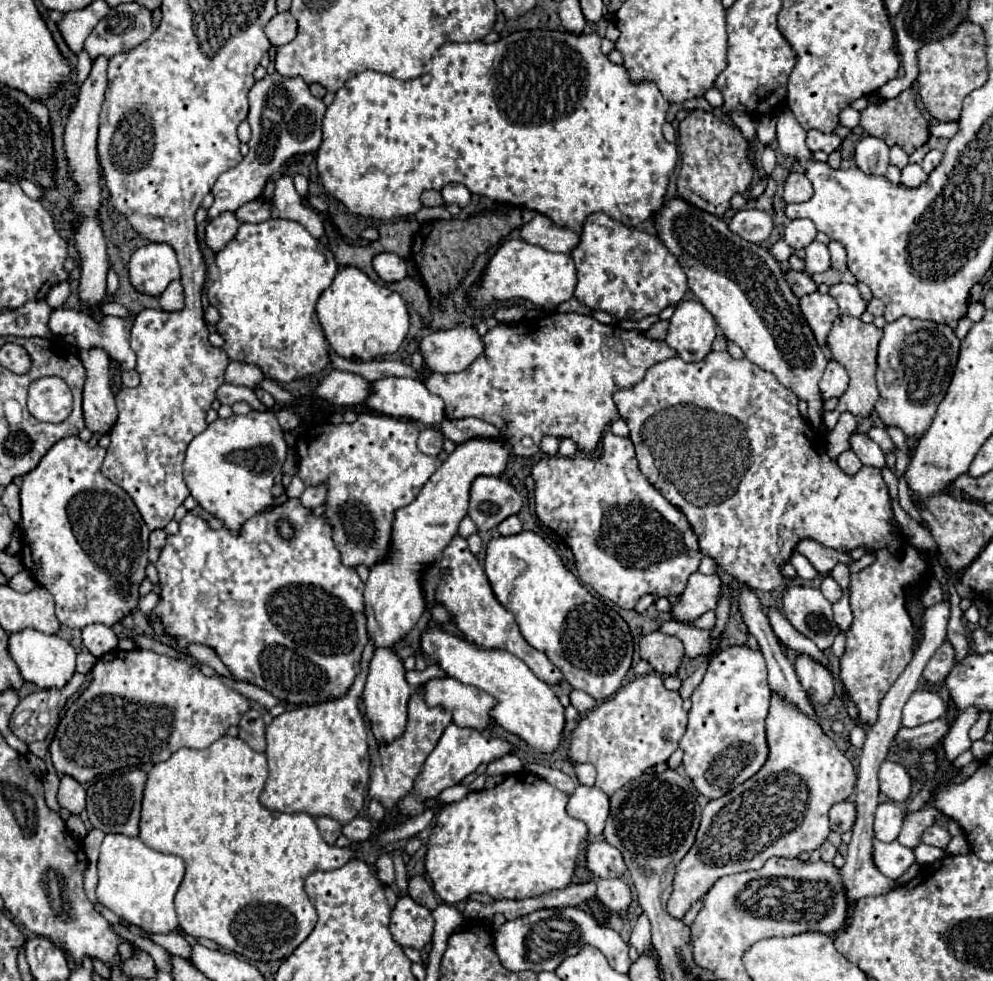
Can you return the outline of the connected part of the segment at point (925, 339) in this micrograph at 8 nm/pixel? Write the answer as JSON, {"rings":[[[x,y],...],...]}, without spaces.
{"rings":[[[899,318],[883,328],[877,354],[877,388],[881,398],[875,412],[885,426],[901,428],[909,438],[921,438],[935,416],[937,404],[943,400],[959,354],[959,338],[955,332],[937,322]]]}

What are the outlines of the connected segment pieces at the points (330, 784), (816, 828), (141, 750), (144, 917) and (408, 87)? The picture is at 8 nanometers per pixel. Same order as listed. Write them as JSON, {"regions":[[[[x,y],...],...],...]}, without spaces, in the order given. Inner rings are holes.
{"regions":[[[[373,642],[363,650],[361,672],[351,690],[337,700],[287,710],[273,718],[267,726],[267,760],[269,778],[261,794],[261,804],[275,812],[305,812],[309,816],[329,816],[347,824],[363,808],[369,786],[369,752],[363,716],[357,708],[361,698],[369,662],[373,658]]],[[[777,694],[771,696],[771,708],[767,716],[767,746],[769,758],[763,768],[751,776],[747,782],[731,790],[729,794],[711,800],[703,808],[703,820],[689,854],[679,862],[677,876],[673,880],[673,894],[667,902],[667,910],[673,918],[681,918],[689,906],[703,898],[705,892],[727,874],[759,870],[769,858],[797,858],[801,852],[817,850],[829,836],[829,818],[827,812],[833,804],[843,802],[855,788],[855,768],[853,764],[837,750],[833,740],[815,724],[805,718],[795,706],[785,704]]],[[[143,648],[131,652],[111,650],[97,660],[91,670],[91,684],[69,706],[63,720],[59,722],[55,738],[49,746],[49,754],[59,774],[67,774],[81,784],[89,784],[101,774],[165,762],[171,758],[171,754],[185,746],[207,748],[225,736],[229,726],[237,726],[249,708],[249,698],[229,688],[221,676],[203,676],[195,664]]],[[[105,834],[97,870],[97,898],[119,918],[125,918],[129,924],[141,926],[149,932],[179,932],[189,944],[197,944],[193,936],[183,932],[173,906],[175,892],[185,874],[185,864],[179,856],[151,850],[139,838],[129,838],[123,834]]],[[[521,30],[513,32],[507,38],[499,38],[497,42],[445,42],[433,54],[431,70],[415,80],[397,80],[387,74],[379,74],[373,70],[365,70],[345,82],[345,86],[335,94],[333,104],[327,108],[323,118],[323,142],[317,150],[317,170],[323,186],[331,196],[345,204],[345,208],[353,214],[369,216],[375,220],[391,220],[401,216],[411,216],[419,210],[419,196],[423,190],[441,190],[447,184],[463,184],[473,194],[487,196],[499,204],[513,204],[519,208],[527,208],[539,214],[549,216],[559,226],[569,226],[575,232],[581,232],[583,222],[593,212],[605,212],[613,220],[635,228],[647,222],[665,200],[667,182],[677,164],[677,146],[665,142],[661,128],[665,124],[665,114],[669,104],[661,96],[659,88],[653,82],[633,84],[623,66],[609,62],[605,54],[601,54],[601,38],[593,34],[571,34],[559,30]]]]}

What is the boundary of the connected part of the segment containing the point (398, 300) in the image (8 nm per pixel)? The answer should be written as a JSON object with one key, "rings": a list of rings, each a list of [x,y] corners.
{"rings":[[[355,266],[341,268],[333,284],[317,300],[317,318],[329,346],[347,360],[375,360],[399,350],[409,332],[409,312],[405,300],[393,290],[375,284]]]}

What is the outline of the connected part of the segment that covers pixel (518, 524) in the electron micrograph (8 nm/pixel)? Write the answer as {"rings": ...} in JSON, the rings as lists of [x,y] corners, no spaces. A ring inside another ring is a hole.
{"rings":[[[509,516],[507,520],[503,520],[499,526],[497,526],[499,534],[503,536],[509,536],[509,534],[519,534],[523,530],[523,522],[519,520],[519,516]]]}

